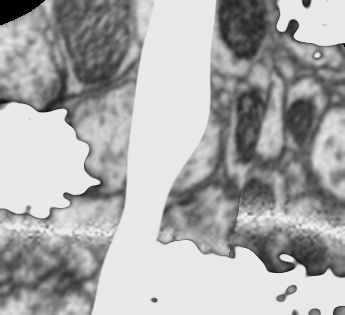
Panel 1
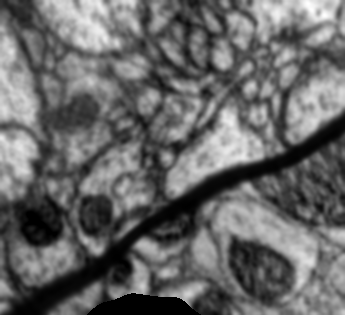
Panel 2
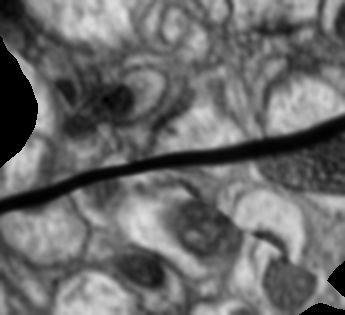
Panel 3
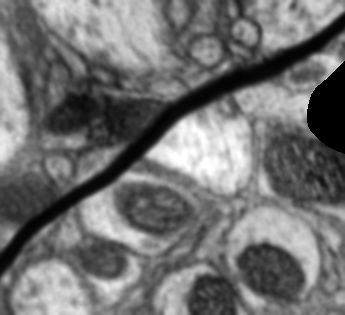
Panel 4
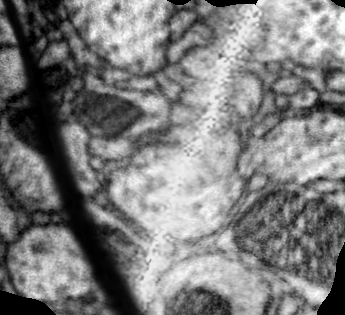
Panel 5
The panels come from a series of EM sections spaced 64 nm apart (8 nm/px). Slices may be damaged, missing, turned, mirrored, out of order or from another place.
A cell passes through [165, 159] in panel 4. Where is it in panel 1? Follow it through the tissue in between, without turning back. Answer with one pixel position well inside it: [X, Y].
[104, 141]

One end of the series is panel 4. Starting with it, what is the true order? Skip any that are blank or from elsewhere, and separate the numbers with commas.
4, 5, 3, 2, 1

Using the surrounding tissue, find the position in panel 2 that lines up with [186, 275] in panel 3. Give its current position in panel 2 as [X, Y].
[147, 260]

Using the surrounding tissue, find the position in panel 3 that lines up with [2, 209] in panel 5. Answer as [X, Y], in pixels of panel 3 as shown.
[24, 275]

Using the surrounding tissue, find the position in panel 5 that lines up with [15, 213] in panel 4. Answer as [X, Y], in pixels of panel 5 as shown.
[25, 133]

